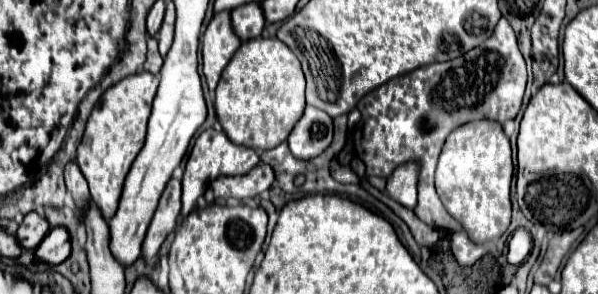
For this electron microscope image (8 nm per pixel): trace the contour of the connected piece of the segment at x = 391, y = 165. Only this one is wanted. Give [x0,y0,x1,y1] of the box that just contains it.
[354,17,526,231]

